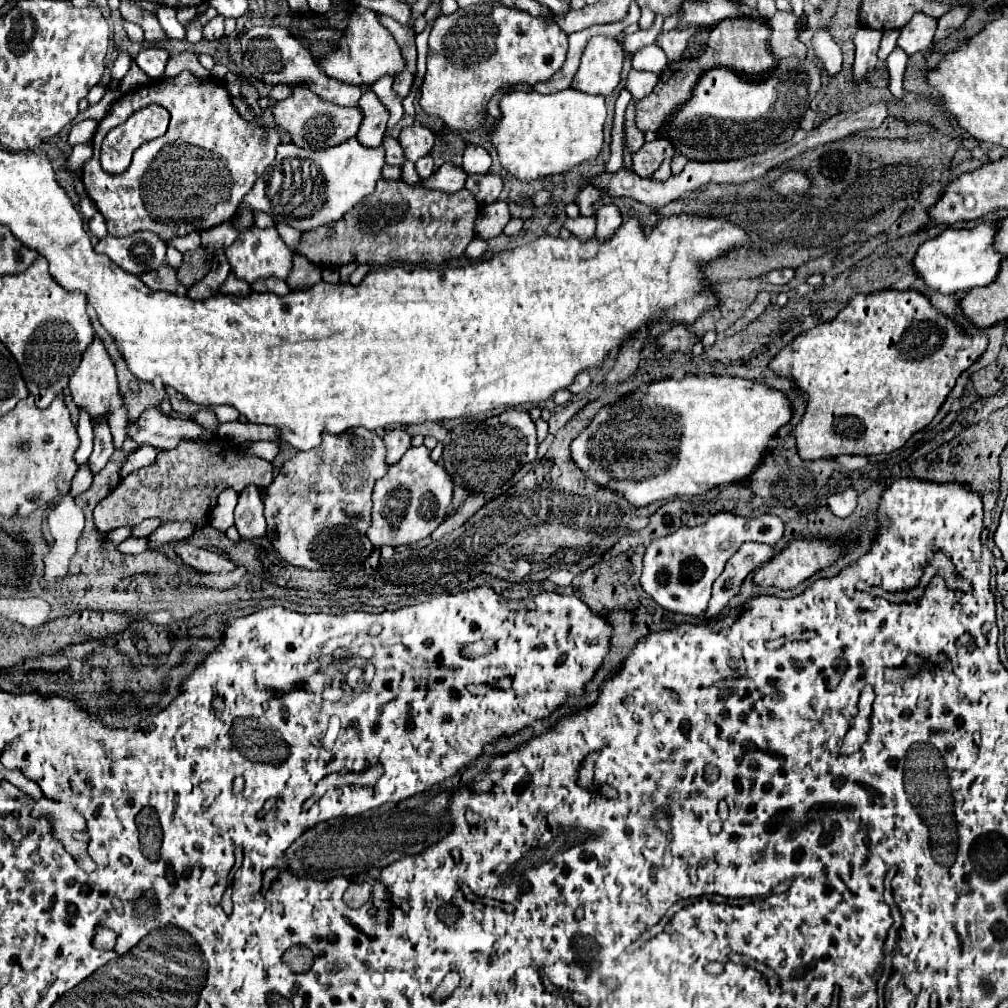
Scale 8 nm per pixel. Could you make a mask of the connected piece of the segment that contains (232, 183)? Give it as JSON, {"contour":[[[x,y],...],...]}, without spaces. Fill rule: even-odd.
{"contour":[[[180,72],[178,76],[166,78],[154,86],[130,90],[112,106],[108,116],[98,124],[98,130],[92,138],[94,156],[82,166],[82,182],[84,182],[86,194],[96,204],[98,212],[106,218],[110,236],[120,238],[120,236],[134,234],[138,230],[150,230],[150,232],[158,234],[160,238],[170,240],[176,236],[184,236],[192,230],[202,232],[202,230],[214,228],[220,222],[226,222],[228,218],[232,218],[232,214],[238,210],[240,202],[252,190],[252,186],[260,178],[260,174],[264,174],[264,170],[268,170],[268,166],[272,166],[278,144],[280,144],[280,136],[274,128],[256,126],[256,124],[244,120],[236,112],[236,108],[230,102],[228,90],[224,88],[224,84],[220,80],[214,80],[214,78],[198,80],[190,72]],[[150,104],[158,104],[170,112],[168,132],[162,138],[154,140],[152,146],[136,150],[128,170],[124,170],[122,174],[108,174],[100,166],[100,146],[102,146],[104,136],[108,134],[108,130],[124,124],[128,120],[128,114],[132,114],[144,106],[150,106]]]}

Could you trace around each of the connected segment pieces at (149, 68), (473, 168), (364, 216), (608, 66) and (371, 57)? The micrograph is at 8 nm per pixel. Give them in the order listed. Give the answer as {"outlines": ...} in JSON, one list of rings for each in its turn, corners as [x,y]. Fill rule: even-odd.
{"outlines":[[[[160,48],[142,50],[142,52],[136,56],[138,66],[140,66],[150,78],[160,78],[160,76],[162,76],[164,66],[166,66],[166,60],[168,60],[168,52],[166,52],[166,50],[160,50]]],[[[476,144],[466,146],[464,162],[462,162],[462,170],[466,174],[488,174],[490,164],[492,164],[492,158],[486,148],[476,146]]],[[[380,180],[374,194],[370,194],[362,204],[354,206],[344,220],[322,226],[314,232],[304,232],[298,254],[306,256],[312,264],[320,268],[340,268],[348,262],[370,264],[370,266],[404,266],[404,264],[428,264],[440,266],[464,254],[466,246],[472,242],[472,226],[478,218],[480,204],[468,190],[446,196],[444,192],[424,190],[420,186],[406,184],[404,180]]],[[[594,36],[584,48],[572,88],[586,94],[608,96],[620,82],[624,48],[616,38]]],[[[356,8],[354,14],[350,16],[346,36],[336,44],[336,50],[330,56],[326,56],[324,62],[320,62],[320,68],[326,76],[336,78],[340,82],[346,82],[352,86],[362,86],[362,84],[372,86],[382,76],[396,78],[396,74],[404,70],[404,56],[398,42],[390,34],[390,30],[386,30],[378,22],[376,12]]]]}

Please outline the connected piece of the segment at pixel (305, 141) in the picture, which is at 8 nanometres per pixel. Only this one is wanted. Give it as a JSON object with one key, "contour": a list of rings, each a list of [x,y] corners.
{"contour":[[[292,84],[290,90],[292,94],[288,98],[272,106],[272,114],[276,126],[284,128],[290,134],[292,144],[308,150],[326,150],[358,134],[362,122],[360,108],[348,108],[348,106],[338,106],[334,102],[328,102],[318,94],[314,94],[306,84]]]}

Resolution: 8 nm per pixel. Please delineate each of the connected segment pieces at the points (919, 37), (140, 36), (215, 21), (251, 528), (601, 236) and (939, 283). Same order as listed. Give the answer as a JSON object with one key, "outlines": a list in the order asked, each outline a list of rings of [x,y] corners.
{"outlines":[[[[916,14],[908,26],[904,26],[900,30],[900,38],[898,38],[898,46],[906,52],[906,54],[916,54],[920,50],[930,48],[934,34],[936,34],[936,26],[938,26],[938,18],[932,18],[928,14]]],[[[124,21],[123,22],[123,27],[129,37],[129,39],[136,44],[142,44],[145,40],[144,38],[144,32],[141,27],[138,25]]],[[[216,16],[212,18],[206,26],[204,26],[204,38],[206,40],[212,40],[212,42],[218,42],[220,38],[224,36],[224,16]]],[[[246,486],[240,492],[234,518],[236,518],[238,534],[242,538],[258,538],[266,534],[264,504],[260,500],[260,490],[256,486]]],[[[602,204],[596,208],[594,212],[596,218],[596,236],[598,240],[608,240],[614,230],[622,224],[622,216],[620,210],[614,204]]],[[[978,224],[974,228],[948,228],[936,238],[926,240],[912,260],[916,276],[922,278],[930,290],[956,296],[976,286],[988,286],[994,282],[1002,260],[1002,254],[996,254],[992,248],[994,232],[996,224]]]]}

